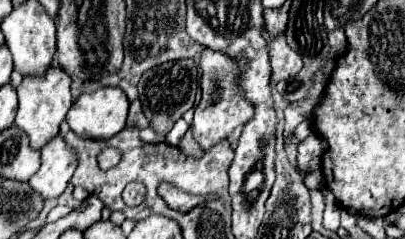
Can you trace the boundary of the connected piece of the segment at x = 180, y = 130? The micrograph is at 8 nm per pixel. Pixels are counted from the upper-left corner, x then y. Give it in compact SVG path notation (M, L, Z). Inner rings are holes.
M180 118L175 122L171 131L166 135L166 142L171 145L178 146L181 138L185 135L188 128L189 124L183 118Z

